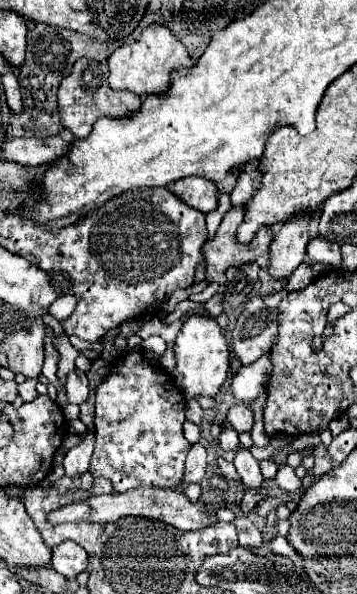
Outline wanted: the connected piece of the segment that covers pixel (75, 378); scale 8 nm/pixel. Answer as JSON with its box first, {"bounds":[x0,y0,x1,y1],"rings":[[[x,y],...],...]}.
{"bounds":[66,371,88,403],"rings":[[[70,371],[66,377],[66,393],[70,403],[82,403],[88,397],[88,379],[84,371]]]}

